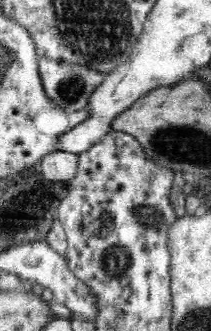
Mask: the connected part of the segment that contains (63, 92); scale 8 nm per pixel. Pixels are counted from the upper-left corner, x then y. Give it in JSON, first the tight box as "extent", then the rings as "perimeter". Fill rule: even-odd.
{"extent":[39,58,104,111],"perimeter":[[[39,58],[39,71],[43,88],[65,111],[82,111],[87,107],[91,92],[103,82],[104,73],[68,61]]]}

